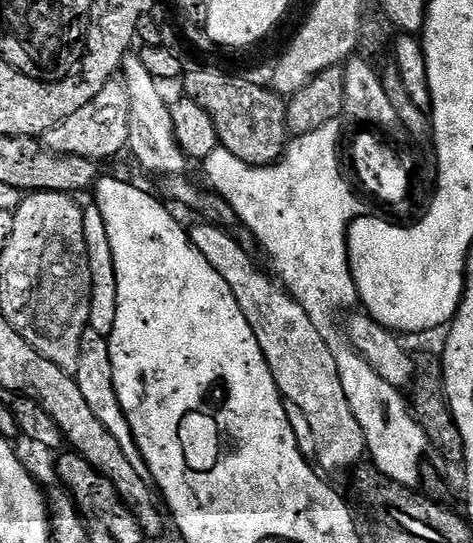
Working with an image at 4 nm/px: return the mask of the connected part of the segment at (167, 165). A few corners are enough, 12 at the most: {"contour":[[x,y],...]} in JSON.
{"contour":[[126,55],[129,154],[146,171],[178,177],[188,166],[160,83]]}

